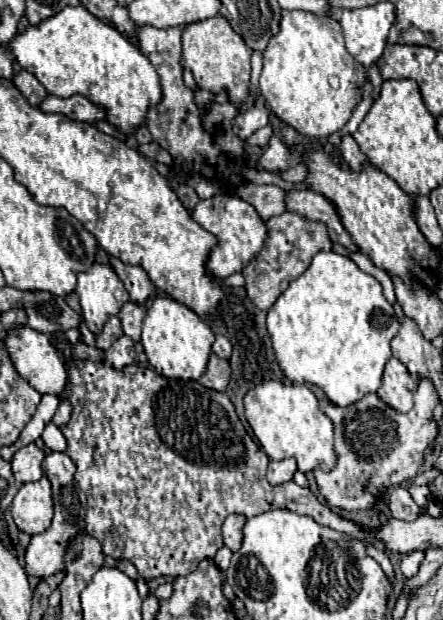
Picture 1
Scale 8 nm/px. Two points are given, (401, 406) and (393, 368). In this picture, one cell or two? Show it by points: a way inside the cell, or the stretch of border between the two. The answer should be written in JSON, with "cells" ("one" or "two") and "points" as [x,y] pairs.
{"cells":"one","points":[[404,404],[396,383]]}

